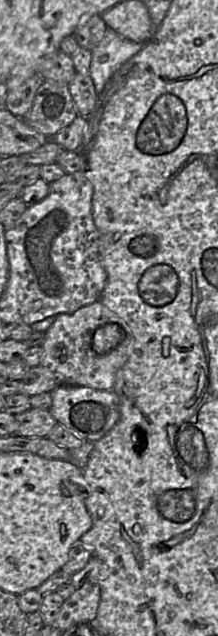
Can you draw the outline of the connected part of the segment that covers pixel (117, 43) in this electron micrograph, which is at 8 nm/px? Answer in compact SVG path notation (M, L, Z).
M107 26L101 42L92 51L91 79L97 94L101 93L114 73L143 49L145 43L126 39Z

